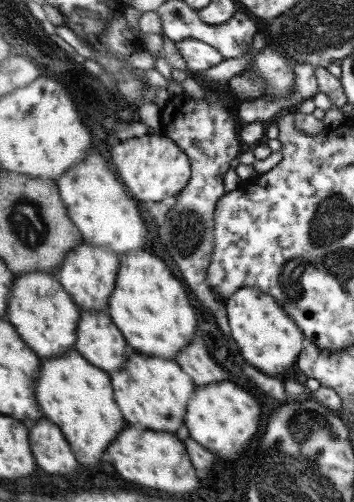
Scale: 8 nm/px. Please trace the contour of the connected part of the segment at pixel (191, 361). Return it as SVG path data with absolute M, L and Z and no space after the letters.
M192 343L190 349L186 349L184 355L180 355L180 365L184 365L184 371L194 377L196 385L210 385L218 381L230 381L230 375L226 369L222 369L208 353L208 349L202 343Z

